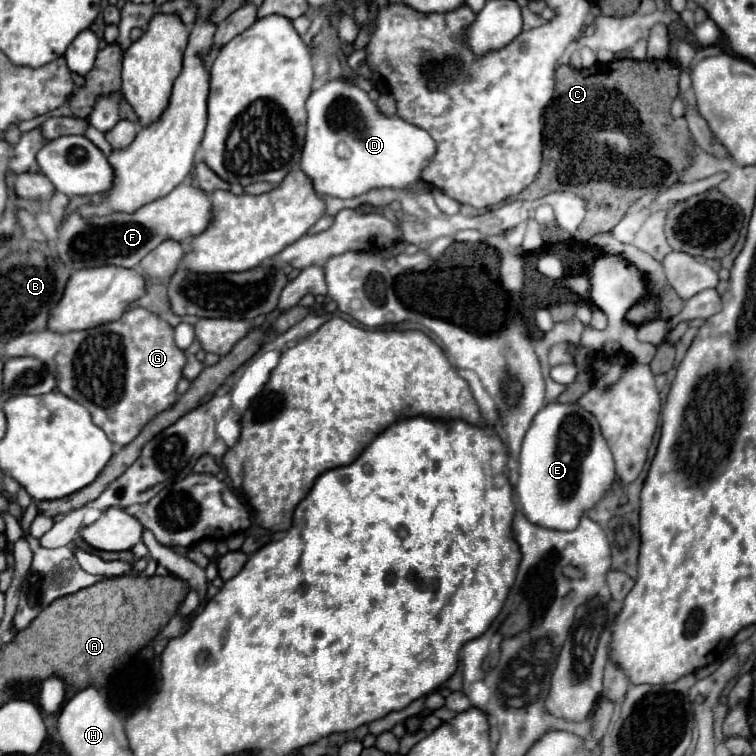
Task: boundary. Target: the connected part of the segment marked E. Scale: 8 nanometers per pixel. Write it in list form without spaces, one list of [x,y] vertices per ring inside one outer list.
[[[546,404],[536,418],[532,420],[520,452],[520,478],[514,490],[520,502],[520,510],[524,516],[538,526],[552,530],[574,530],[580,522],[580,516],[590,510],[612,486],[614,480],[614,460],[608,450],[606,440],[600,434],[600,426],[596,418],[586,412],[580,404]]]

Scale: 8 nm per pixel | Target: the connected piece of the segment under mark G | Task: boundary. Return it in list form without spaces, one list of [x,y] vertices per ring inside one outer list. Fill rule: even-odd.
[[[146,308],[126,310],[116,322],[108,322],[82,332],[56,334],[50,330],[42,330],[16,336],[14,340],[4,344],[4,356],[34,356],[38,360],[46,360],[56,376],[58,390],[82,404],[90,412],[94,424],[100,426],[106,436],[120,446],[130,444],[156,414],[164,412],[176,402],[176,386],[186,366],[186,352],[174,344],[174,328]]]

